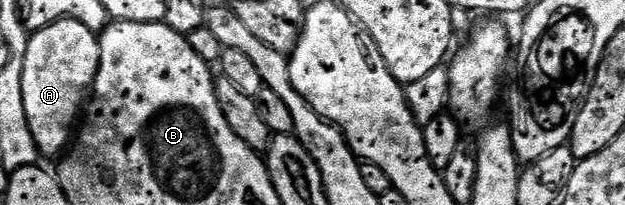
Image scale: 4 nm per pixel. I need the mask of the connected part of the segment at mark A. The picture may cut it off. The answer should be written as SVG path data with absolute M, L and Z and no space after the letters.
M62 18L28 37L23 57L22 92L29 130L44 159L58 159L68 149L89 91L95 84L98 67L99 34L85 28L77 18Z

